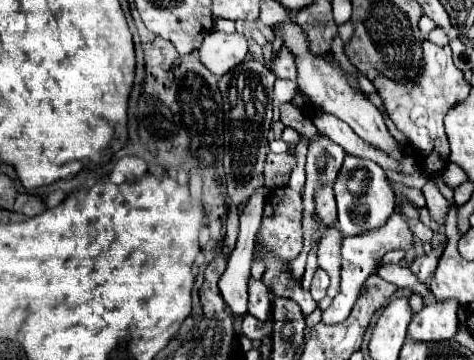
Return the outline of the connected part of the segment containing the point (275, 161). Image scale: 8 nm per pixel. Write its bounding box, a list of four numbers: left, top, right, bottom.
[264,154,296,188]

